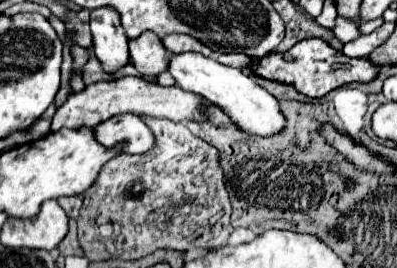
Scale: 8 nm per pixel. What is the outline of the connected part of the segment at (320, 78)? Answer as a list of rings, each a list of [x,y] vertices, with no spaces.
[[[304,39],[290,49],[290,55],[294,55],[296,61],[284,61],[282,53],[272,51],[260,59],[252,59],[250,71],[258,77],[292,85],[298,93],[302,93],[310,99],[324,97],[332,89],[338,89],[348,83],[366,83],[368,79],[376,77],[376,71],[380,71],[380,67],[372,67],[368,63],[368,59],[348,59],[344,53],[332,49],[322,39]]]

